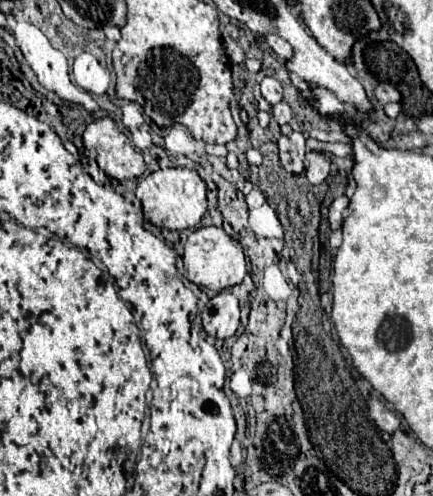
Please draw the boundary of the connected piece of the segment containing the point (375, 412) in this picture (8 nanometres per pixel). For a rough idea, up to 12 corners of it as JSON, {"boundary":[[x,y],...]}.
{"boundary":[[377,397],[369,399],[369,415],[381,431],[393,435],[401,427],[393,411]]}

